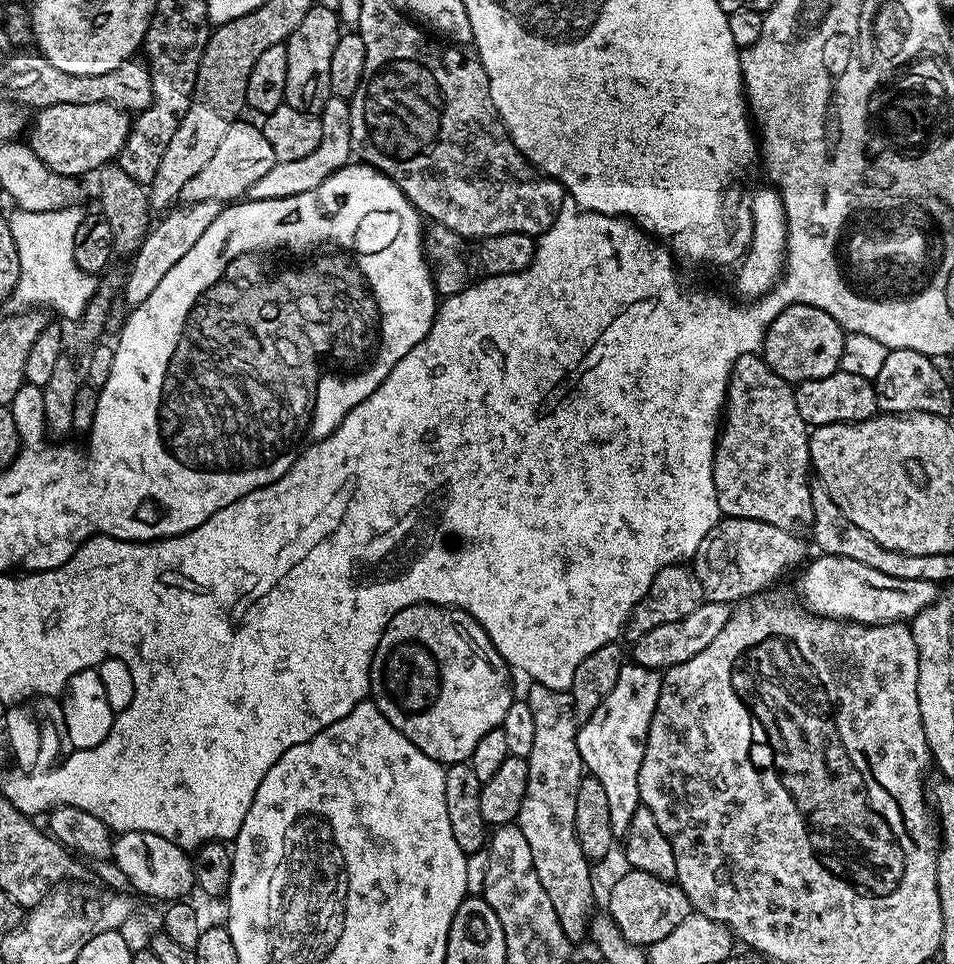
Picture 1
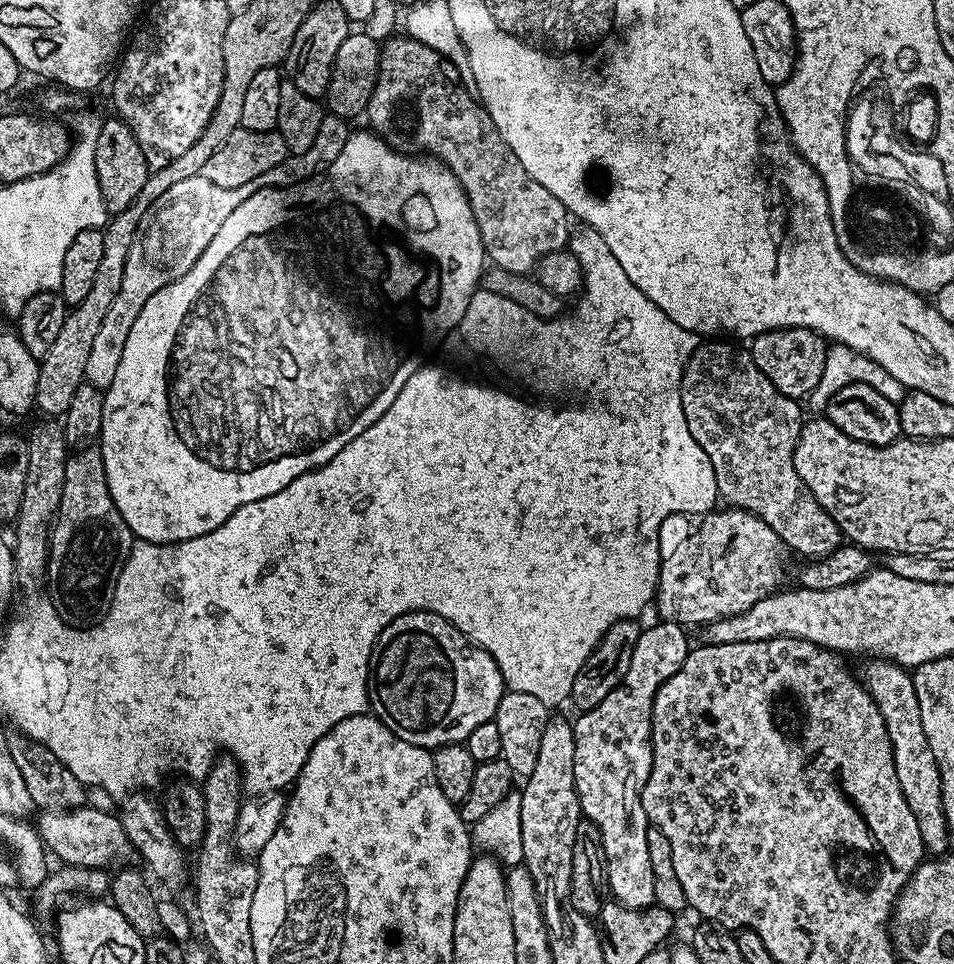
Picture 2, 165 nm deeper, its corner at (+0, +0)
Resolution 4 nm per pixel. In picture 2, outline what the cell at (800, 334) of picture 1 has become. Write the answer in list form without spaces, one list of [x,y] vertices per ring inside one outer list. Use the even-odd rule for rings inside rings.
[[[779,328],[751,337],[750,351],[758,369],[784,395],[796,401],[807,398],[822,379],[829,345],[809,328]]]

